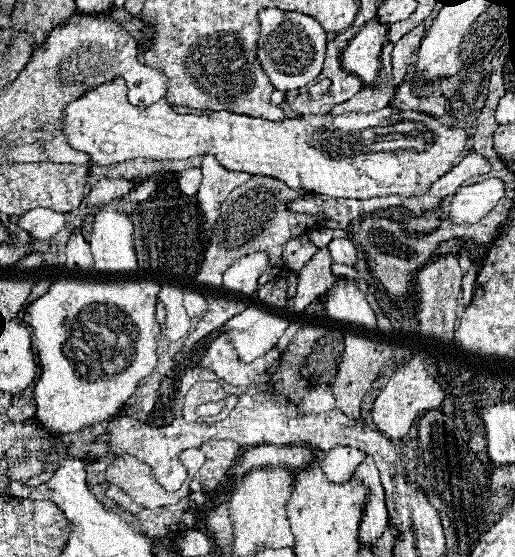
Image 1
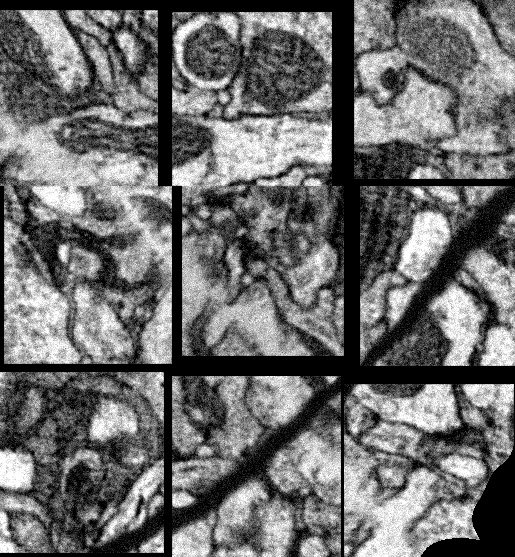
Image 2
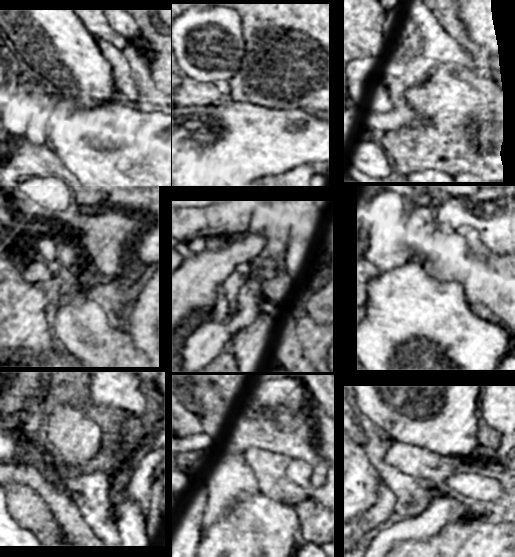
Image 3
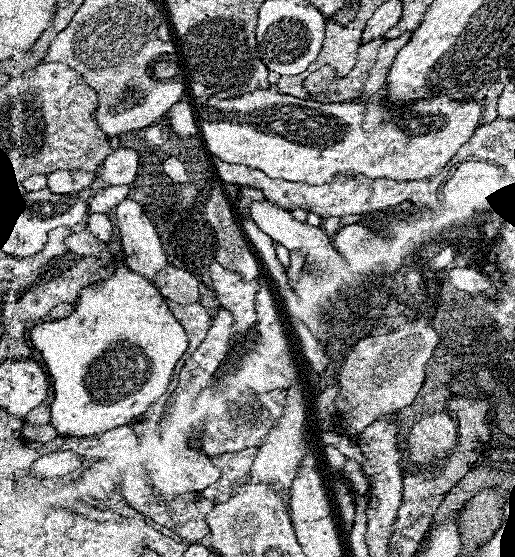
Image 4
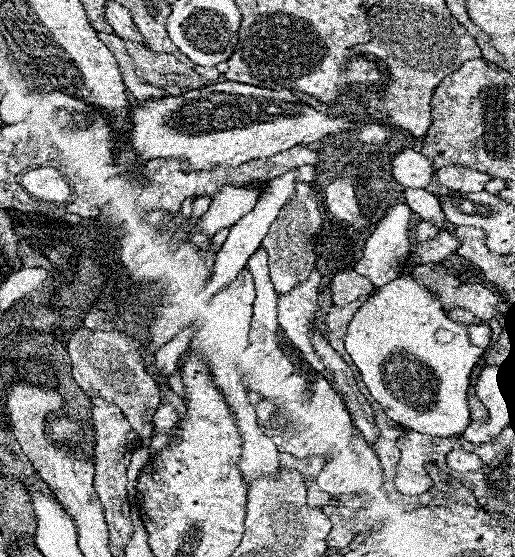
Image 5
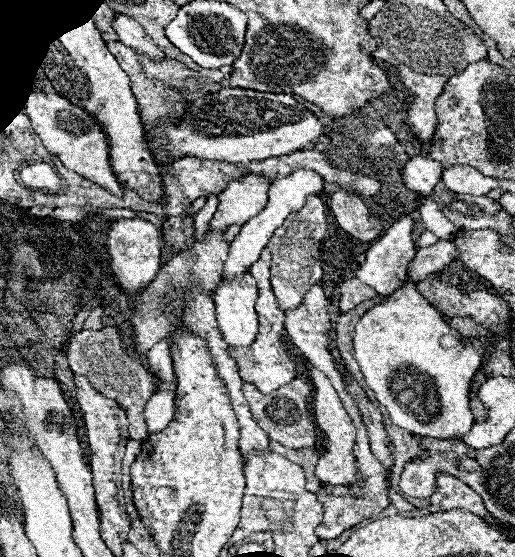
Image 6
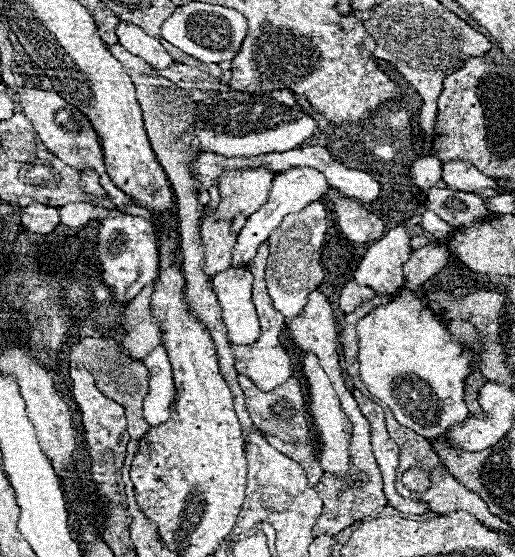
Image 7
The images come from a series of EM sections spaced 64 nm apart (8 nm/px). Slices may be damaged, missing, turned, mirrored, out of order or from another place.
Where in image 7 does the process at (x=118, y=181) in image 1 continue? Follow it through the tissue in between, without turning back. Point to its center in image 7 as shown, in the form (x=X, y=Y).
(x=426, y=172)

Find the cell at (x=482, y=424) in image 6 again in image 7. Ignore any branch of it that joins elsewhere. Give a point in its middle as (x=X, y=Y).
(x=500, y=406)

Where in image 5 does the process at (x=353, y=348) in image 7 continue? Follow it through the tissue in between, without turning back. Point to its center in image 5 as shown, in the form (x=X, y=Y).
(x=339, y=319)

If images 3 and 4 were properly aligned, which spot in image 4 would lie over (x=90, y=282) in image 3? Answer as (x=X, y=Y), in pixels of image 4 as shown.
(x=404, y=289)

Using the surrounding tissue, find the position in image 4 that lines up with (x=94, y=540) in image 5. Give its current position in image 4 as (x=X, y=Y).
(x=403, y=543)

